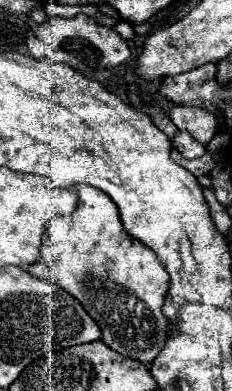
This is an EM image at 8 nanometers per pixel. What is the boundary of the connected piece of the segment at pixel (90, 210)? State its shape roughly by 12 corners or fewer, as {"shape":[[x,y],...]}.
{"shape":[[76,184],[44,230],[50,283],[102,342],[152,362],[168,272],[118,206]]}

